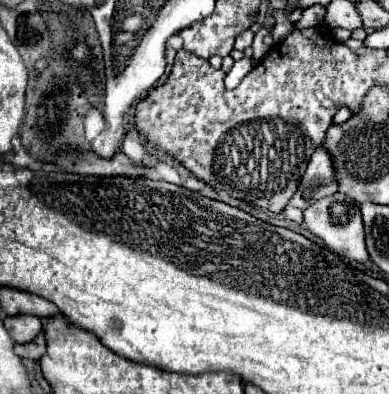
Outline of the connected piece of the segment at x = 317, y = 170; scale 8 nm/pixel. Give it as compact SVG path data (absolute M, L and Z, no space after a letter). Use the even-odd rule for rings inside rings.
M318 148L310 158L306 174L302 176L300 186L292 196L290 204L302 210L308 208L308 204L324 196L332 196L336 192L338 184L336 184L336 172L332 168L332 158L328 156L328 152L324 152L324 148Z

